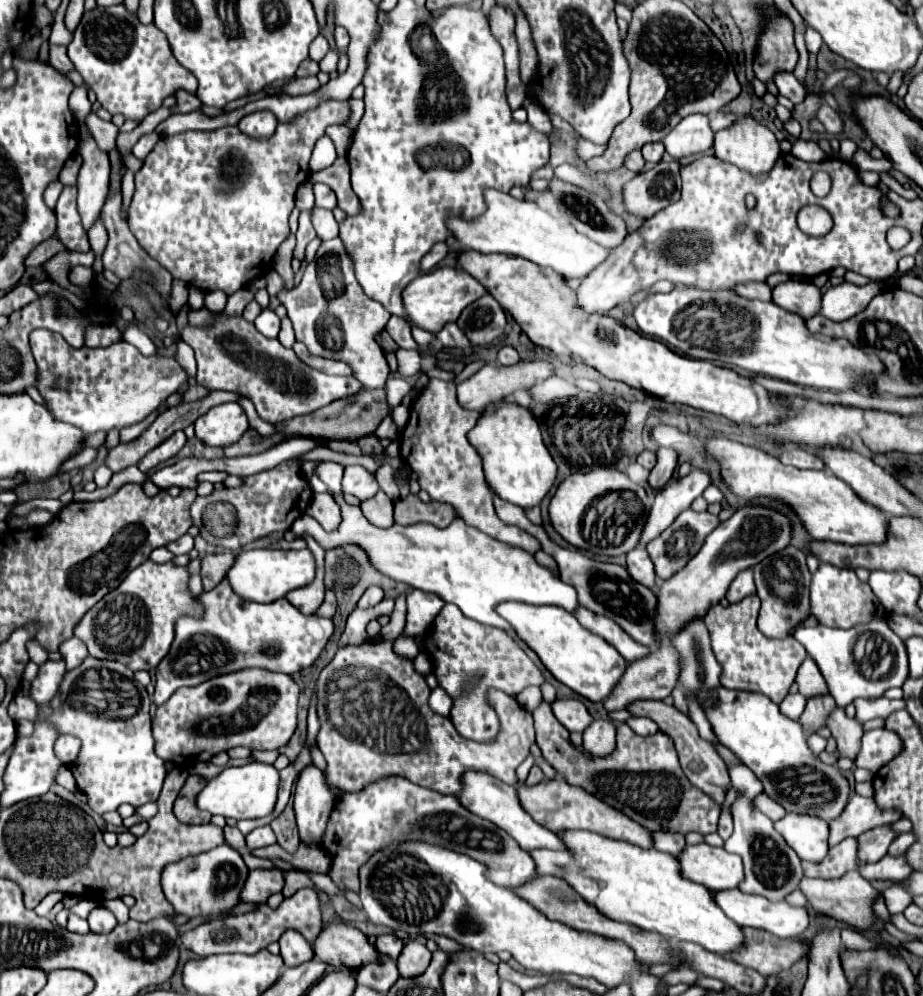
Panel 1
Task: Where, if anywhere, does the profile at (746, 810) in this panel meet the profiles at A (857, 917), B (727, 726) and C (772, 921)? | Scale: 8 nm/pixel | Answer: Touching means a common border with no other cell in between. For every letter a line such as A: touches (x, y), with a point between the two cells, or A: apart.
A: touches (800, 880)
B: touches (754, 774)
C: touches (759, 895)

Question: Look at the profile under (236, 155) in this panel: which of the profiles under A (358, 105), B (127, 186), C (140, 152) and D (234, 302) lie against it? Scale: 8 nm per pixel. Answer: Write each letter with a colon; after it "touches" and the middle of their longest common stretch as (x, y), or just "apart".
A: touches (350, 111)
B: touches (132, 196)
C: touches (153, 148)
D: touches (238, 291)

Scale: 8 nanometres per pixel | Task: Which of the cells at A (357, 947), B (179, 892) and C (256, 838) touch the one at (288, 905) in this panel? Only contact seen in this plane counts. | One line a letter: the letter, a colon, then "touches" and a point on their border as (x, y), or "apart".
A: touches (318, 933)
B: touches (220, 918)
C: apart

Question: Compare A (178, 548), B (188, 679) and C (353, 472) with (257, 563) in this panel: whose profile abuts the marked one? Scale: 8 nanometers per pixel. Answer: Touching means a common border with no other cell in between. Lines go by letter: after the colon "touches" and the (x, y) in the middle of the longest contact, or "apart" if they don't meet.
A: apart
B: touches (249, 599)
C: apart

